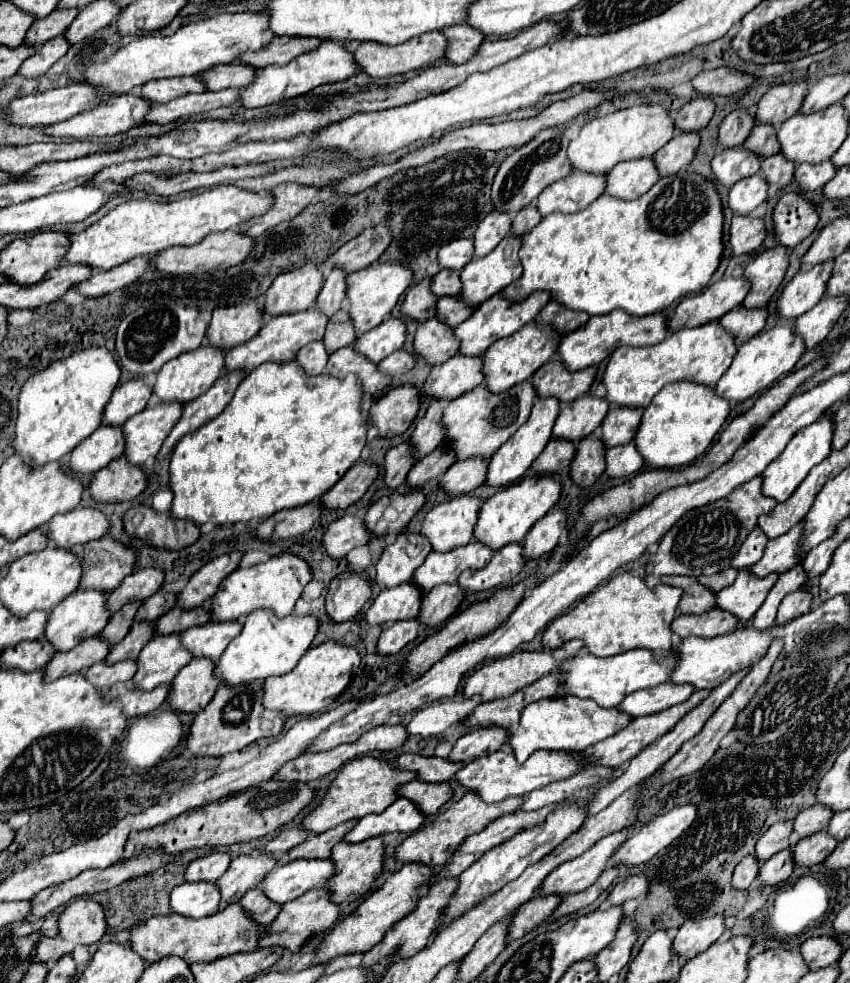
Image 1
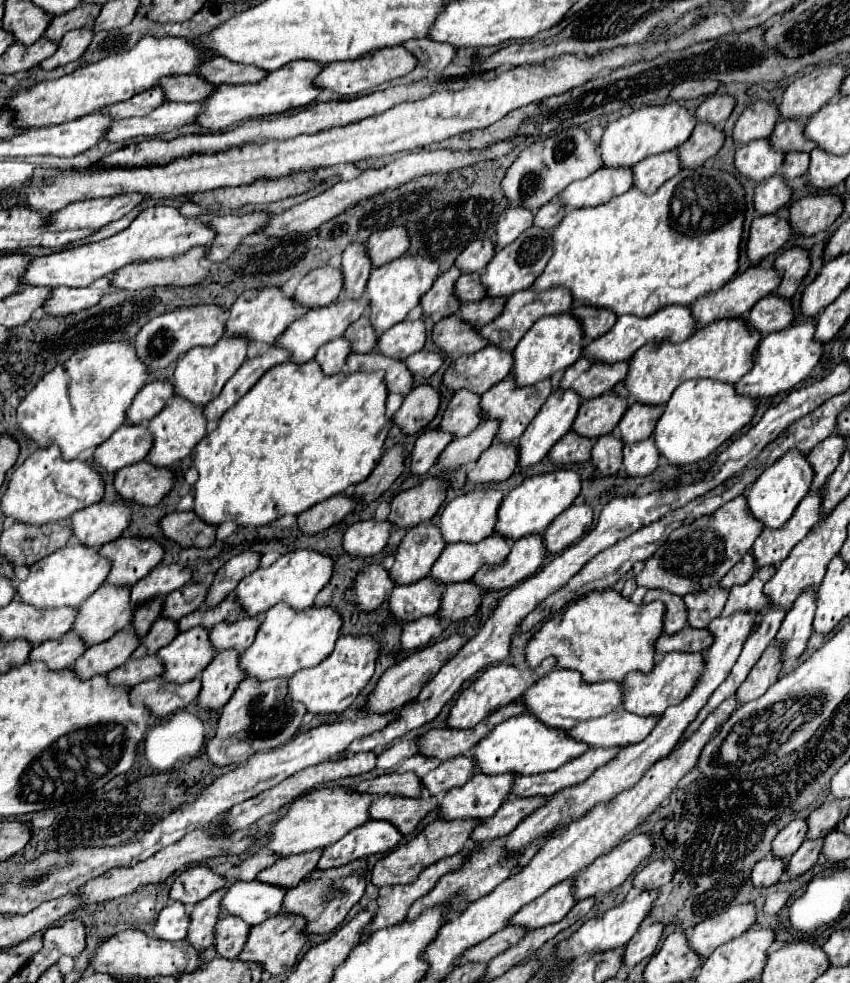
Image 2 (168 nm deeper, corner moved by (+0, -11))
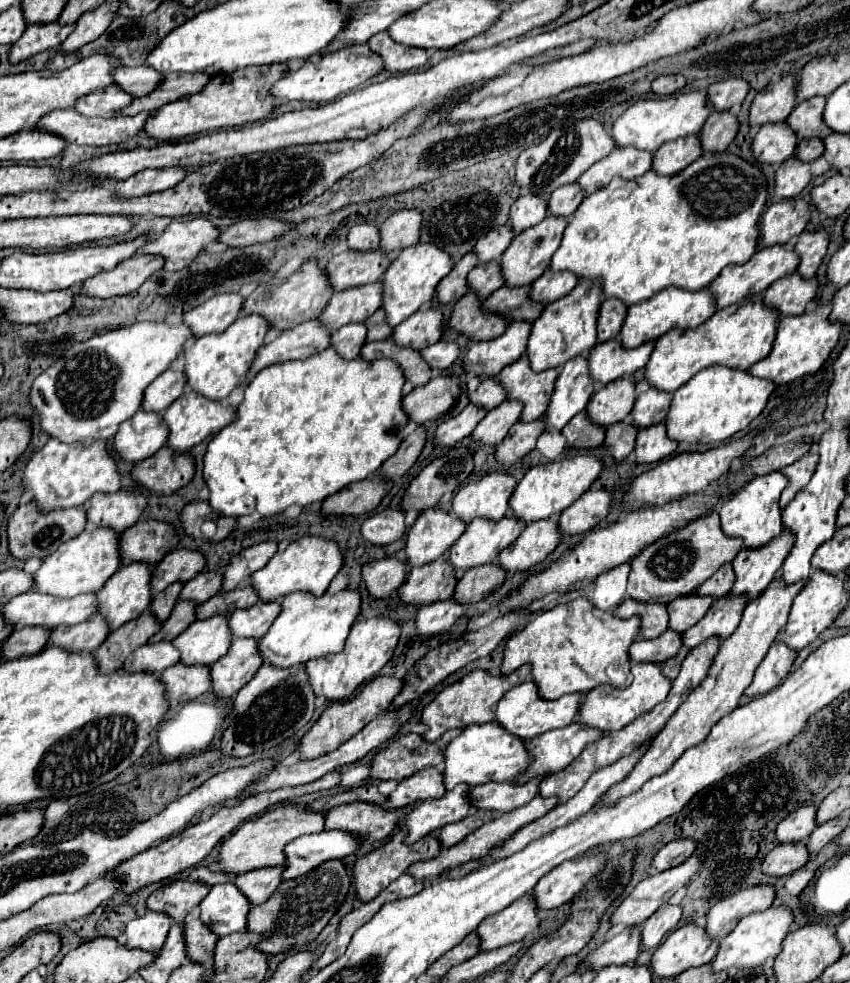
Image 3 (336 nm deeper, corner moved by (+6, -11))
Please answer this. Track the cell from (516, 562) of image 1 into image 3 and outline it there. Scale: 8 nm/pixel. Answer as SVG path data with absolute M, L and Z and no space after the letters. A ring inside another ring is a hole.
M539 520L525 526L521 536L499 554L499 564L505 570L529 570L543 562L559 544L557 520Z

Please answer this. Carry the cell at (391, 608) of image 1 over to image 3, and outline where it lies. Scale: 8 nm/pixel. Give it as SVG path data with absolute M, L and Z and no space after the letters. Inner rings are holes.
M439 558L431 564L423 564L411 568L407 582L399 588L401 602L413 606L425 606L439 600L447 600L453 596L457 584L457 570L455 566Z

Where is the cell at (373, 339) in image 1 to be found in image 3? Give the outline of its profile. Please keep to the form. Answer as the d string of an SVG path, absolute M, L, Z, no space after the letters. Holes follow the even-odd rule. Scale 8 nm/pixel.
M421 308L405 322L395 326L393 340L401 346L411 346L415 350L423 350L441 340L445 332L445 316L441 308Z

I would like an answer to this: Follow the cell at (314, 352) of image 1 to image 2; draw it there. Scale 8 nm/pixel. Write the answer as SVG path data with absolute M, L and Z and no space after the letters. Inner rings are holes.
M337 338L333 342L327 342L325 346L321 346L321 350L317 350L315 354L315 362L321 366L323 374L339 374L345 366L345 358L349 354L349 342L345 342L345 338Z

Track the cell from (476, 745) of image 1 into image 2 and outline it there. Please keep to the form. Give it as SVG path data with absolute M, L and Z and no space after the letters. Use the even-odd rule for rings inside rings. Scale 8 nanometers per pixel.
M457 756L445 760L439 768L431 770L427 776L423 776L423 786L427 794L435 796L439 790L451 790L455 786L463 786L469 782L469 778L477 772L473 756Z

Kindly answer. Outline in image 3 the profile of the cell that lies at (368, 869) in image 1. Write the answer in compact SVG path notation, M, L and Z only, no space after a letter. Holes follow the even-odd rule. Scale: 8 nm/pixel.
M327 860L315 870L307 872L305 876L281 882L281 886L275 890L275 894L271 894L269 900L265 900L259 906L251 906L247 914L247 930L257 934L265 932L271 934L269 938L261 940L255 948L263 954L273 956L279 952L291 952L295 948L313 942L319 936L319 932L325 928L329 918L341 906L349 886L351 880L341 860Z

